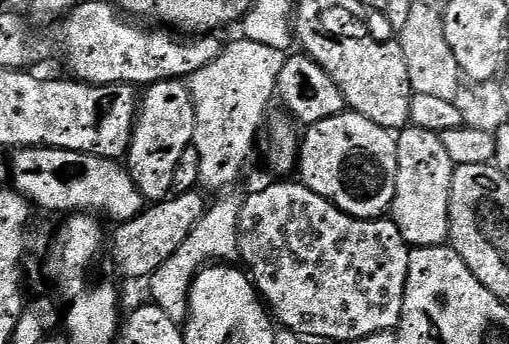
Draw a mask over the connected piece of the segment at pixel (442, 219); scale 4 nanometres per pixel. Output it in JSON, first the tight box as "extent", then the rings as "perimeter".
{"extent":[391,125,455,248],"perimeter":[[[412,125],[397,135],[397,189],[391,218],[410,248],[439,247],[450,242],[449,210],[455,164],[436,131]]]}

